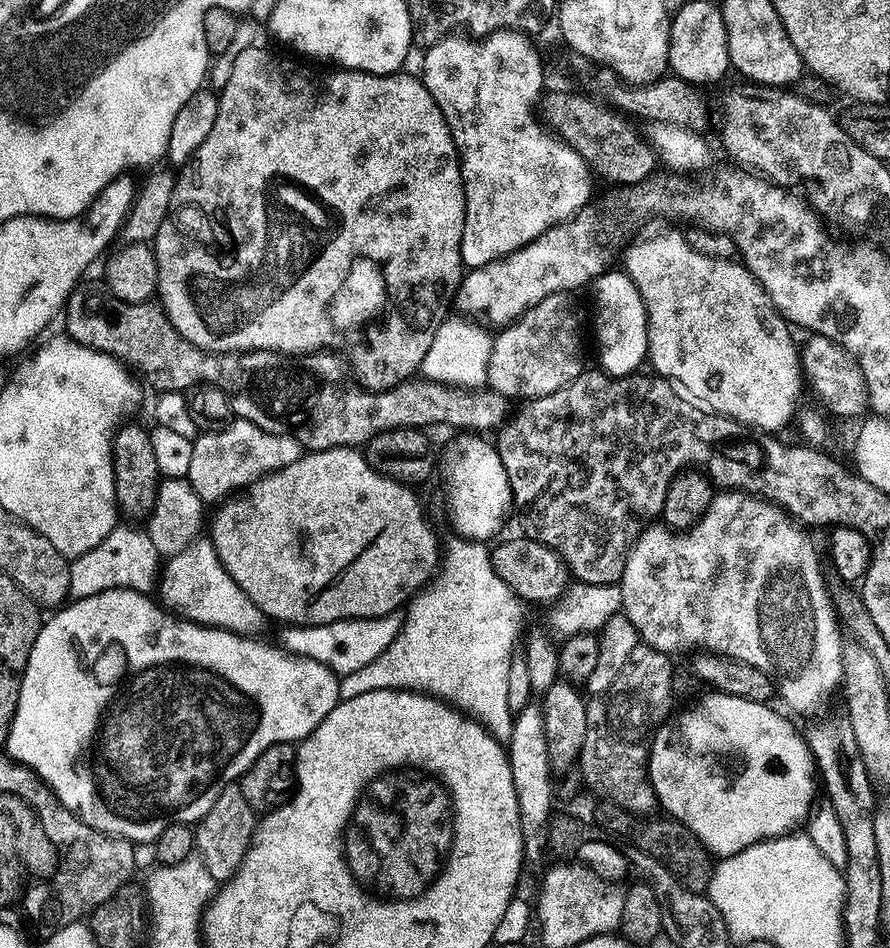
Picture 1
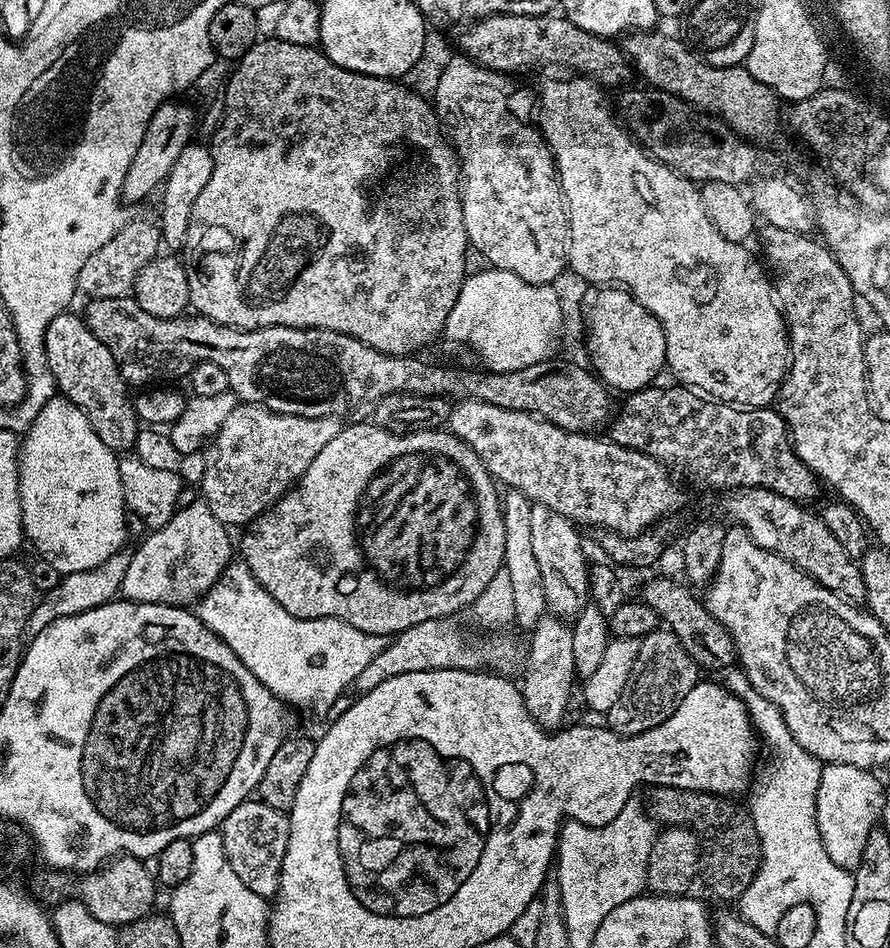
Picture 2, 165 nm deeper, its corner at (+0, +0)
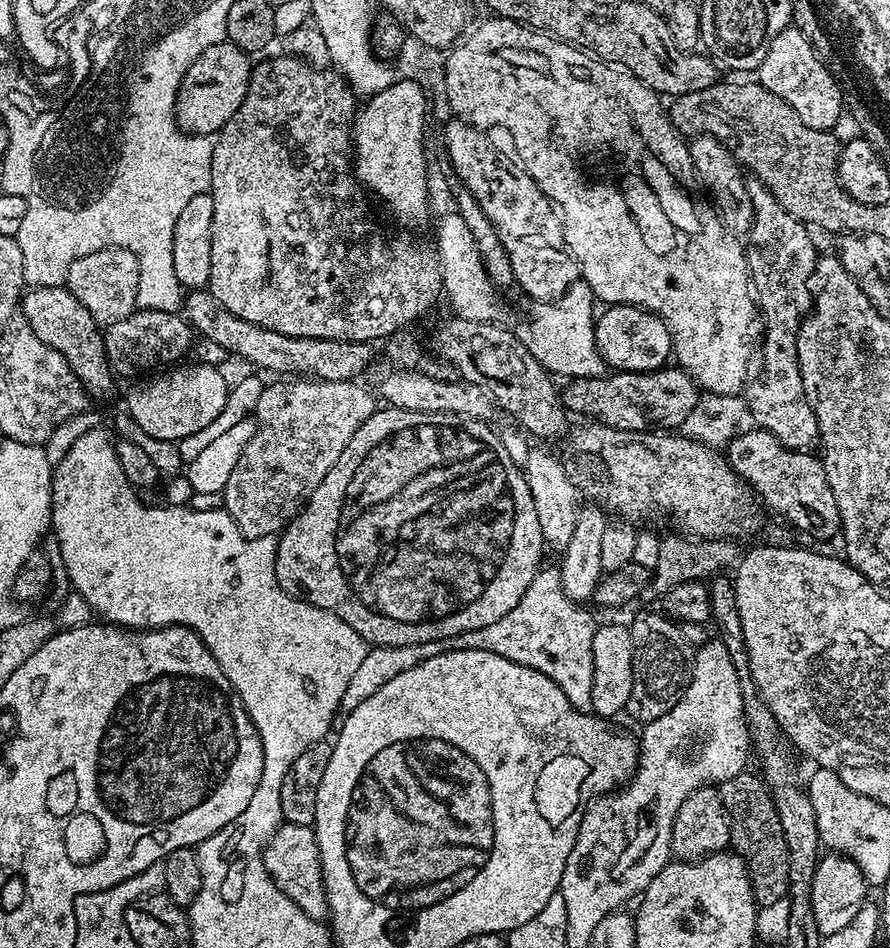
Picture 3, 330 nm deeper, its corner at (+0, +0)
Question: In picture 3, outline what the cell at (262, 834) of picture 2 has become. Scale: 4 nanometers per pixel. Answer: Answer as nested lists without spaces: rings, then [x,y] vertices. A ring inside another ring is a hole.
[[[281,823],[276,833],[264,845],[264,865],[278,890],[286,894],[286,898],[290,898],[290,902],[294,902],[302,910],[302,914],[321,922],[329,919],[320,851],[312,828]]]

